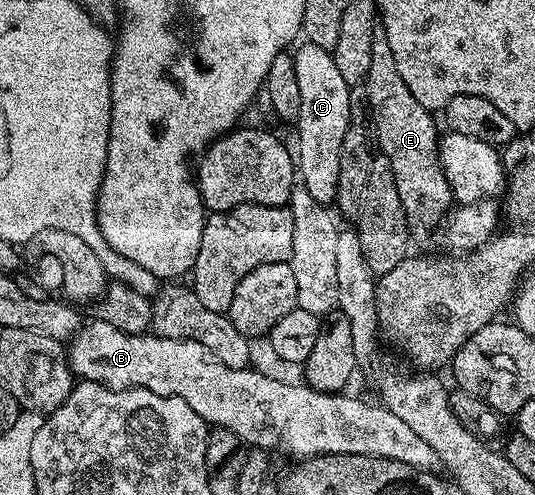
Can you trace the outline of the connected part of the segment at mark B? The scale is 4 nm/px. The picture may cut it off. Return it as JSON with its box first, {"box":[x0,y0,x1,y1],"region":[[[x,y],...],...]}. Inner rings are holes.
{"box":[68,320,439,471],"region":[[[101,320],[87,321],[68,342],[70,368],[79,379],[99,382],[110,390],[147,390],[160,396],[172,396],[184,400],[192,412],[196,412],[211,427],[231,430],[242,438],[247,447],[274,452],[279,446],[290,454],[313,456],[315,454],[363,454],[377,458],[400,460],[412,464],[418,470],[433,471],[439,465],[438,454],[423,437],[418,436],[400,416],[388,412],[388,408],[362,398],[345,398],[345,393],[325,394],[305,384],[293,386],[281,382],[270,374],[261,374],[255,368],[237,370],[218,362],[208,348],[199,342],[185,342],[183,338],[160,338],[153,332],[129,334],[120,332],[112,324]]]}

